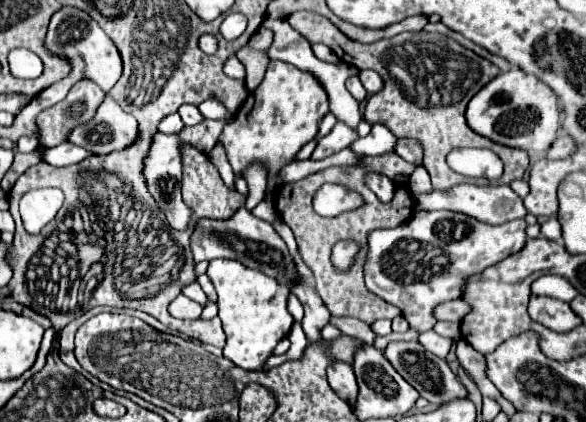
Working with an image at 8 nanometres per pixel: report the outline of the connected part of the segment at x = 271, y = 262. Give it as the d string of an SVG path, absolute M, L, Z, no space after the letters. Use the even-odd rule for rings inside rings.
M241 206L241 210L237 210L237 214L233 214L233 218L227 218L225 222L201 218L191 234L191 252L193 252L195 262L213 260L213 258L239 260L249 268L263 270L265 274L269 274L271 278L277 278L285 286L291 286L299 278L281 236L273 230L269 222L255 218L245 206ZM289 268L291 268L291 274L289 274Z

